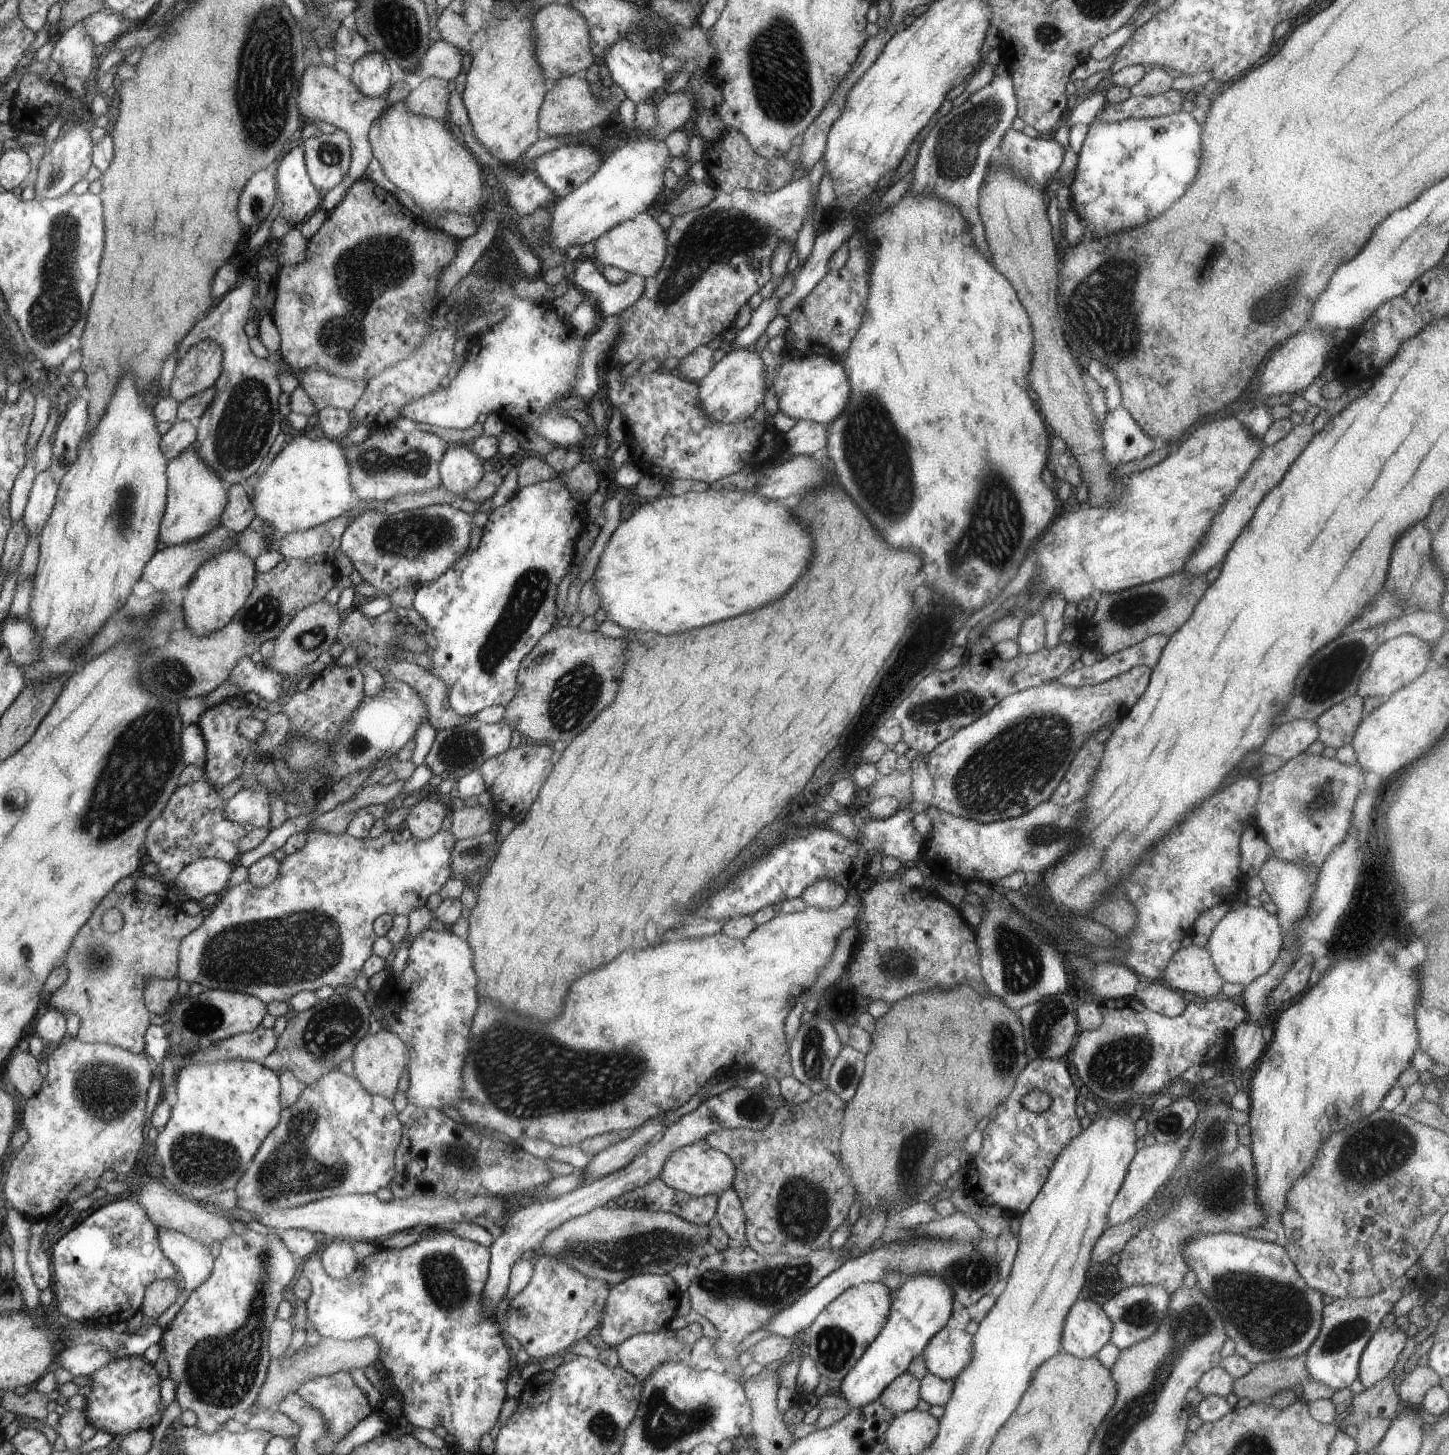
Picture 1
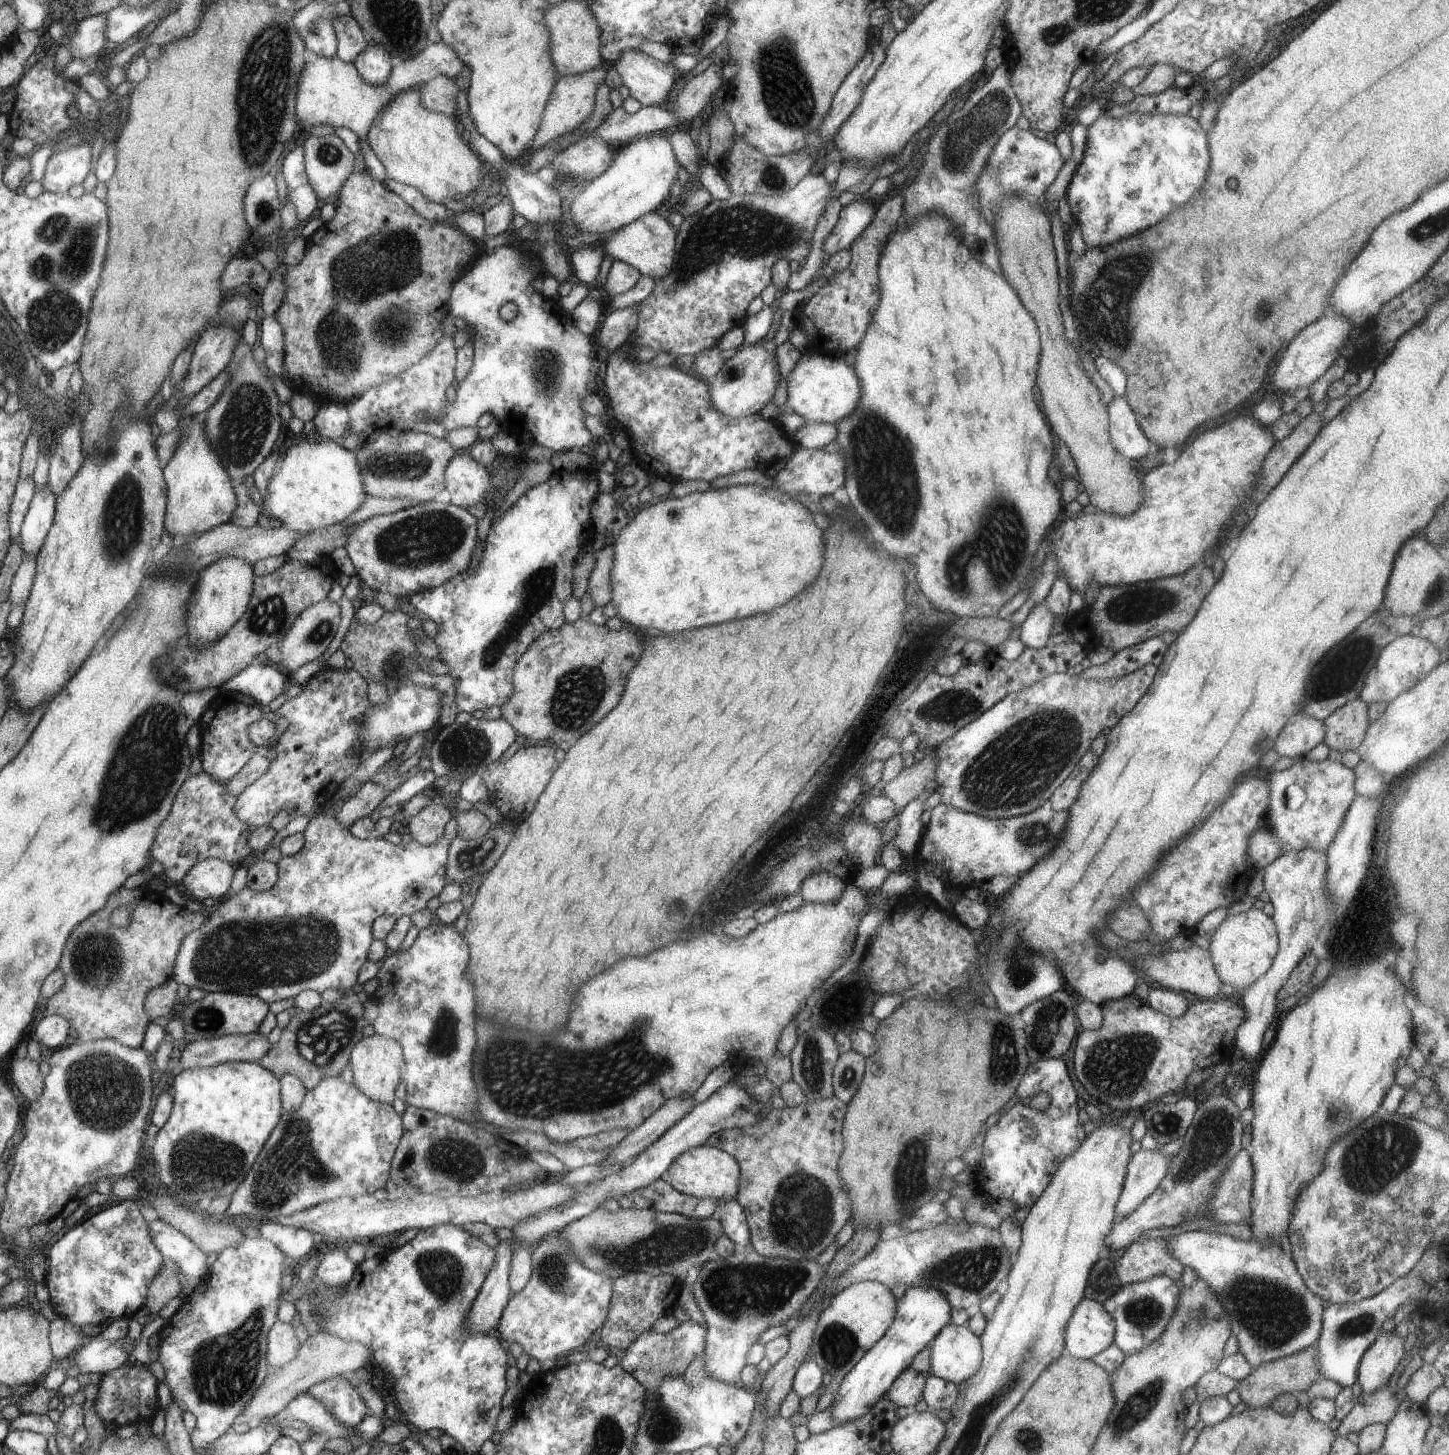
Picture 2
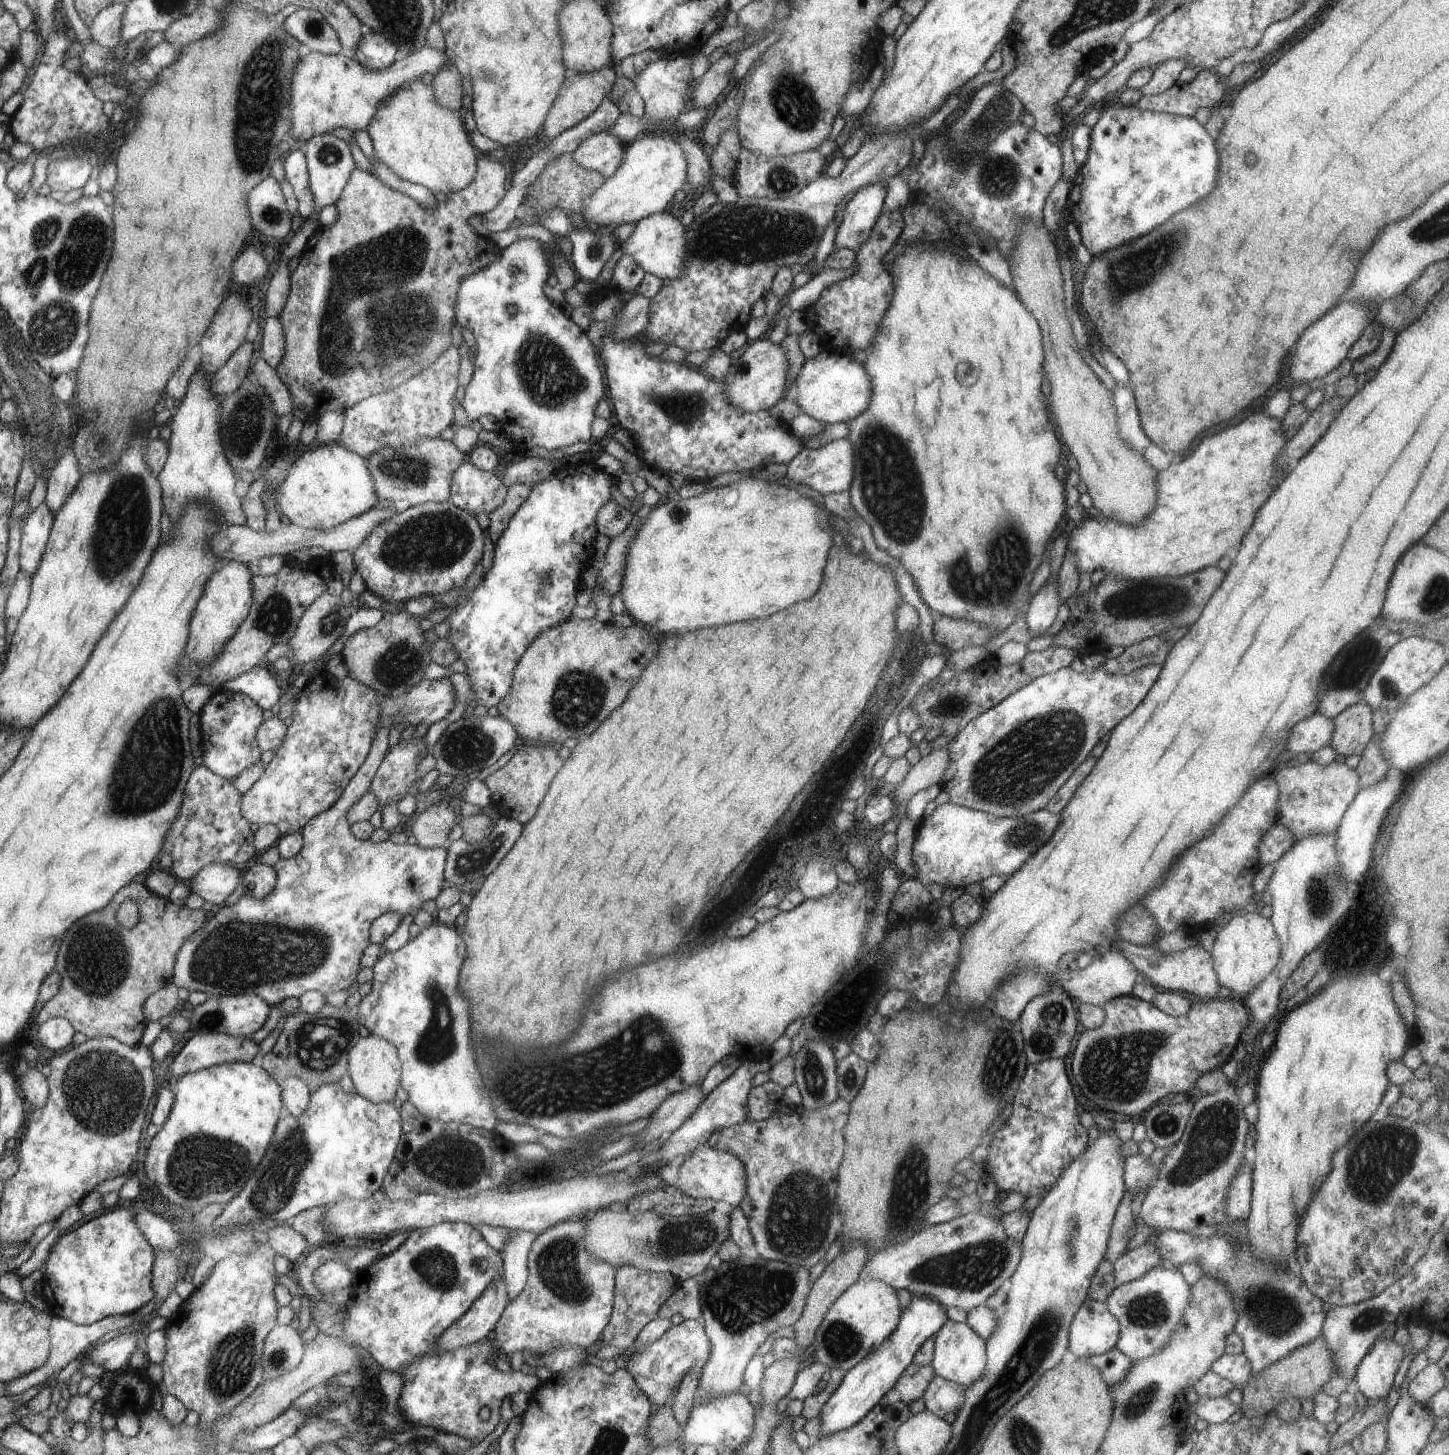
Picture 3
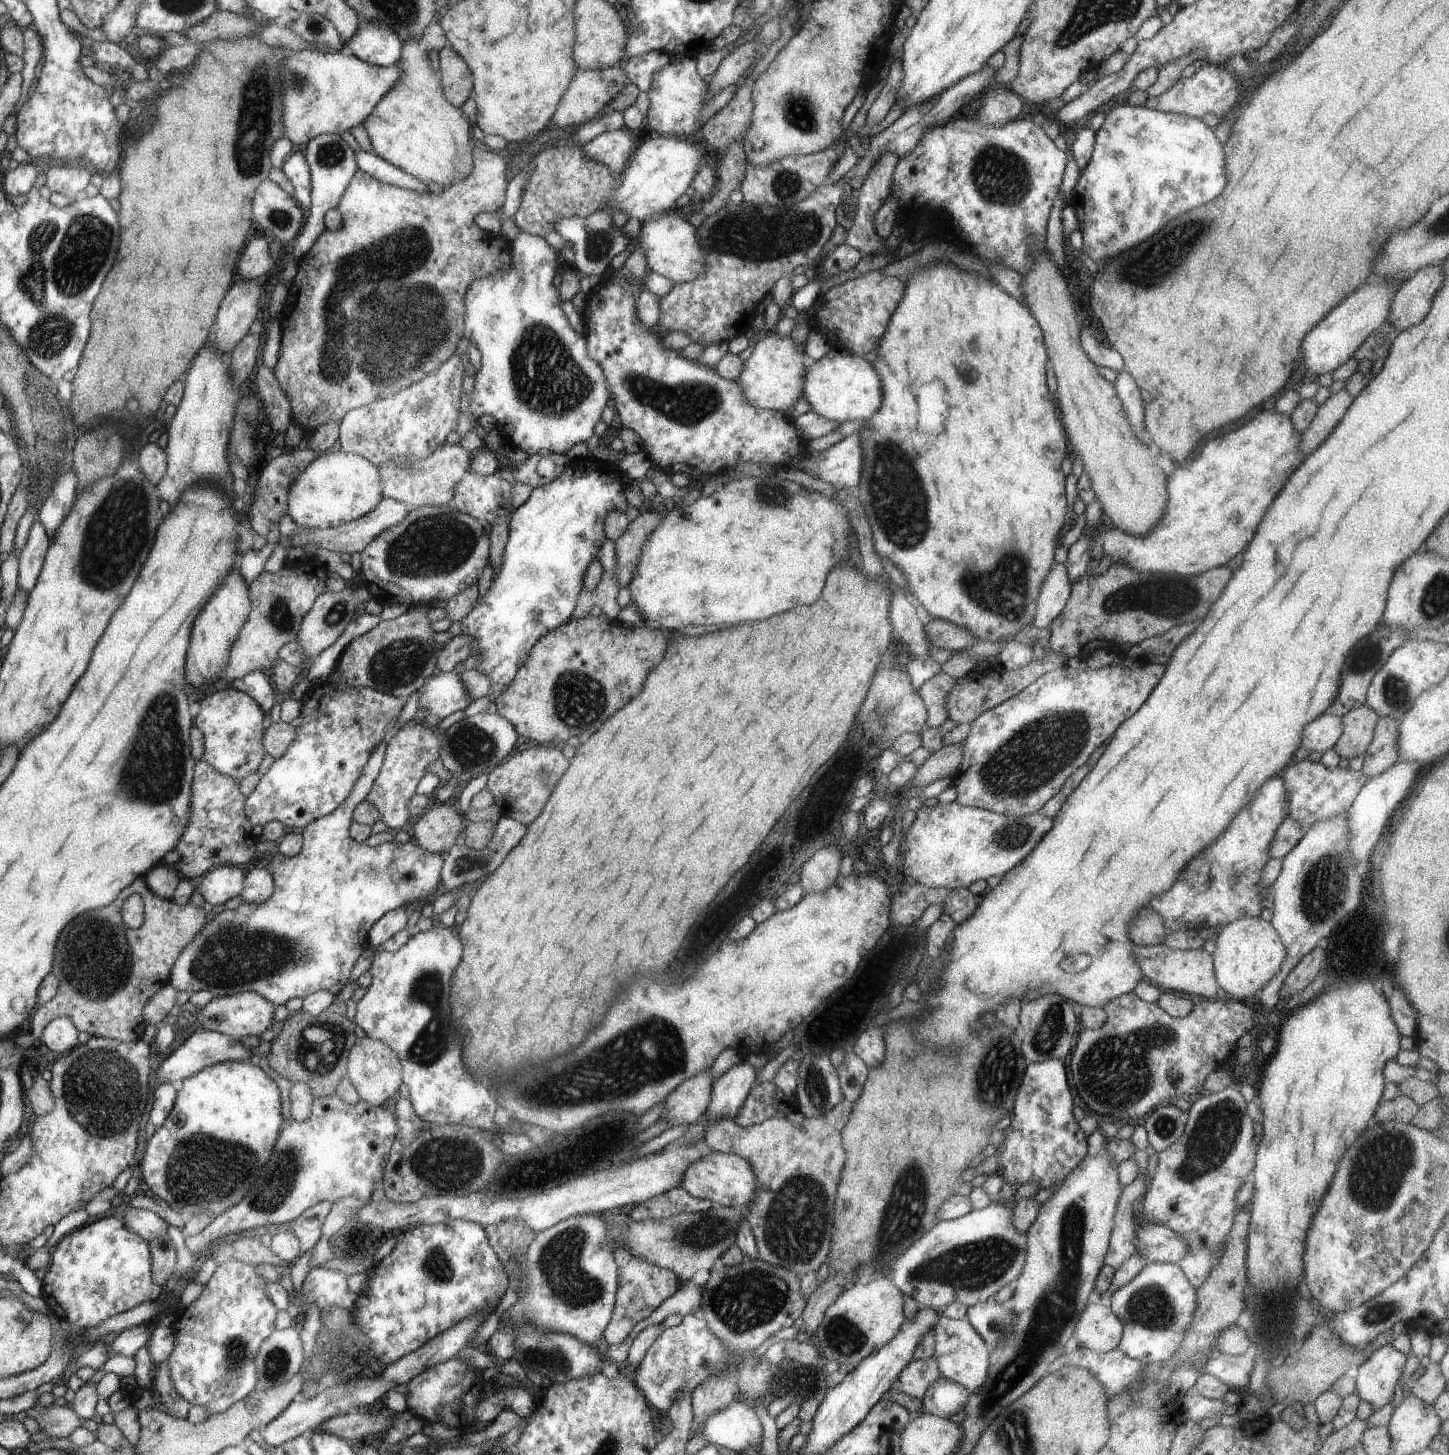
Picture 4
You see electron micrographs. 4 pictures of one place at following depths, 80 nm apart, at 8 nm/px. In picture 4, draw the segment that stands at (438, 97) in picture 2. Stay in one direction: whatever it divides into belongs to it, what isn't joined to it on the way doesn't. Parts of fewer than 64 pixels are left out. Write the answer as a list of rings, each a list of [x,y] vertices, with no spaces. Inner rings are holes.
[[[450,46],[439,50],[440,76],[446,96],[454,105],[462,106],[472,94],[473,74],[464,59]]]

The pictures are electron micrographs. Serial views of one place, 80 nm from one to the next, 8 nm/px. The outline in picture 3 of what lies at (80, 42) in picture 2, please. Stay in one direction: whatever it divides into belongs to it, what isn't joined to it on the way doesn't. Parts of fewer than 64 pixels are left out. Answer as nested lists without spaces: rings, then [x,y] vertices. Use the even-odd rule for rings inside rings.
[[[116,1],[97,14],[89,28],[91,39],[102,46],[115,48],[120,44],[122,17],[127,3]]]

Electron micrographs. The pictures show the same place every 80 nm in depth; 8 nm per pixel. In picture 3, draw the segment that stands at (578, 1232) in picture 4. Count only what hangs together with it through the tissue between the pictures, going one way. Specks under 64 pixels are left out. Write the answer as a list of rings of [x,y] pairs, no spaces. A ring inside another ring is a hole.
[[[585,1218],[568,1219],[547,1228],[532,1243],[528,1255],[529,1275],[526,1286],[506,1305],[489,1338],[506,1359],[510,1359],[516,1350],[549,1353],[562,1345],[578,1345],[586,1349],[600,1338],[600,1334],[609,1325],[616,1303],[617,1267],[595,1259],[585,1247],[586,1227]]]

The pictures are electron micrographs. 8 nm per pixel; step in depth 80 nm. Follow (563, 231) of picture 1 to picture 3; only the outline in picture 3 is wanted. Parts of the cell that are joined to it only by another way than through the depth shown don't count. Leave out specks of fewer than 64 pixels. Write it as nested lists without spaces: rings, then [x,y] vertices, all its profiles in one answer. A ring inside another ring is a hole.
[[[646,132],[640,140],[634,140],[625,148],[621,167],[613,177],[606,179],[594,194],[590,195],[581,212],[586,221],[600,226],[638,222],[656,213],[664,213],[676,192],[686,182],[686,155],[684,149],[669,133]]]

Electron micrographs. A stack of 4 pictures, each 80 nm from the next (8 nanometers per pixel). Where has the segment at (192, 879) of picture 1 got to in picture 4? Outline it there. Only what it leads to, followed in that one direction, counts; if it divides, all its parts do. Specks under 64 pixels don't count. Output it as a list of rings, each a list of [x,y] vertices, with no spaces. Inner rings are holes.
[[[236,866],[218,867],[197,881],[197,889],[212,906],[224,906],[230,898],[242,894],[245,888],[244,872]]]

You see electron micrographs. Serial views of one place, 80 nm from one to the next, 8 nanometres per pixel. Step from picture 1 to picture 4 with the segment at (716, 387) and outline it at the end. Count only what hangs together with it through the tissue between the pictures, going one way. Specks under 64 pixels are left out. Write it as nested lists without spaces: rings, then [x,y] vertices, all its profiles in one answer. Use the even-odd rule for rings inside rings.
[[[770,334],[756,342],[750,358],[745,360],[738,382],[744,387],[744,394],[753,407],[790,410],[803,395],[808,358],[804,352],[804,342],[794,342],[790,334]]]

